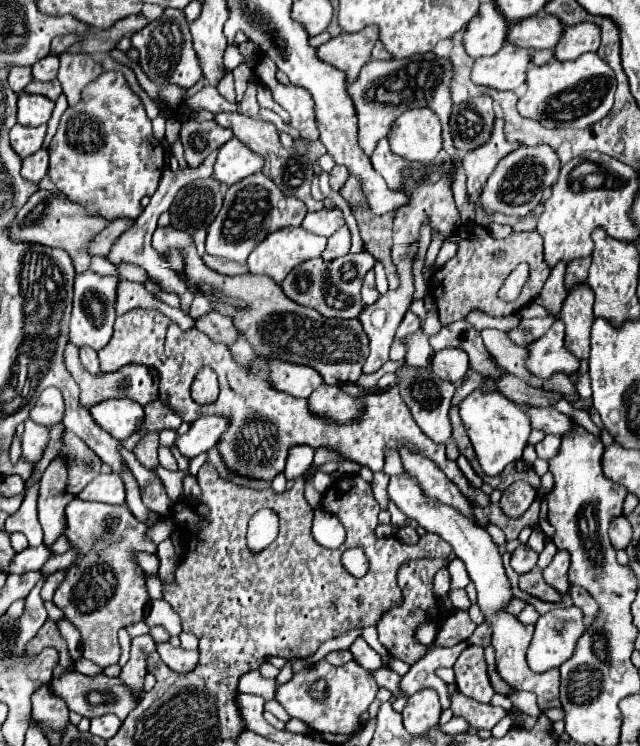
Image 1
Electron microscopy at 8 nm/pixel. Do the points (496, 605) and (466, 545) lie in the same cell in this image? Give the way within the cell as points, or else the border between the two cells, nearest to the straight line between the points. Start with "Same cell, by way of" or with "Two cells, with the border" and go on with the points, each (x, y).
Same cell, by way of (469, 549)

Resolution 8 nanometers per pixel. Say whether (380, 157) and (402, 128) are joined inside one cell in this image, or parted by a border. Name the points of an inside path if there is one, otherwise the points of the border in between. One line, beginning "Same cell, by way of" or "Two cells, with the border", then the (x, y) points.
Two cells, with the border (387, 137), (392, 152), (394, 152), (394, 154), (401, 156), (404, 160), (407, 160), (408, 162), (420, 163), (424, 166)

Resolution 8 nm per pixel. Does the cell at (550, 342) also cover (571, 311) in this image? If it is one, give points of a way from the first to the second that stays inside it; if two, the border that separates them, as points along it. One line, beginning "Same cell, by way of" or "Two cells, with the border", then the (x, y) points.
Two cells, with the border (558, 318), (565, 324), (566, 348), (574, 356), (581, 359)

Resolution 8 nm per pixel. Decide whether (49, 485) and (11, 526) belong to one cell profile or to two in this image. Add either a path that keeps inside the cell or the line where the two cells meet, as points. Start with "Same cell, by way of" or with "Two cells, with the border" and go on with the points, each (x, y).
Two cells, with the border (39, 480), (40, 485), (37, 509), (38, 520), (43, 530), (43, 543)

